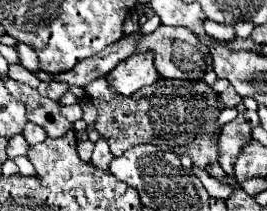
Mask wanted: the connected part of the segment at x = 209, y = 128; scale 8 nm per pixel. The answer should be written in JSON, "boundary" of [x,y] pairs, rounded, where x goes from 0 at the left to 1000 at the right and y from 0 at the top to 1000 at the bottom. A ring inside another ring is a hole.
{"boundary":[[[378,365],[341,384],[318,412],[318,441],[371,536],[356,611],[408,678],[423,735],[453,735],[498,687],[562,678],[663,735],[708,735],[753,801],[768,801],[783,763],[813,754],[813,659],[828,630],[828,602],[813,592],[813,450],[768,384],[723,393],[603,374],[543,422],[521,422],[491,460],[461,460],[423,441],[401,374]]]}

